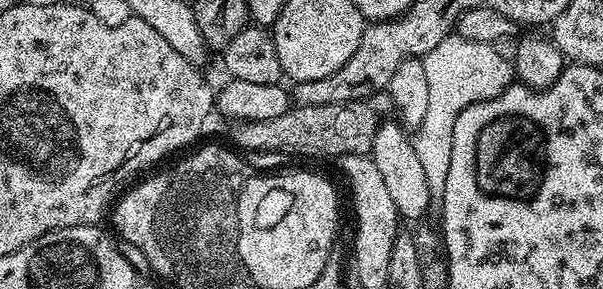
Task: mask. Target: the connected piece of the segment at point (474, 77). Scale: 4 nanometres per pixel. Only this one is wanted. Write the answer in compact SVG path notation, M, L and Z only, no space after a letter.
M451 33L447 39L440 41L432 53L421 56L421 61L428 77L428 113L424 113L424 121L420 121L413 132L412 142L420 166L424 168L424 177L428 177L430 198L440 201L444 197L444 181L452 161L452 133L456 117L460 117L468 105L496 97L515 82L516 76L511 60L500 57L494 46L480 41L464 41L464 37L457 33Z

